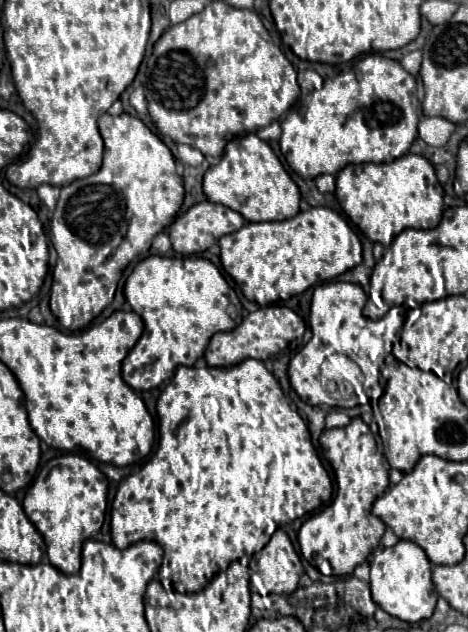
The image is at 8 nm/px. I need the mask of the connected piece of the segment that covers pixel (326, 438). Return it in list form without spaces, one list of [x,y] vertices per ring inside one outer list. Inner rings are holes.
[[[352,419],[346,427],[340,429],[326,429],[320,435],[320,447],[324,451],[324,457],[330,461],[334,473],[336,473],[336,497],[332,499],[332,505],[324,507],[316,515],[308,517],[304,525],[298,531],[298,543],[300,543],[300,553],[302,557],[310,563],[316,565],[318,570],[326,576],[347,576],[354,571],[356,565],[364,563],[368,555],[378,547],[386,525],[372,515],[372,503],[388,489],[388,469],[384,467],[384,457],[376,451],[376,439],[368,425],[362,419]]]

